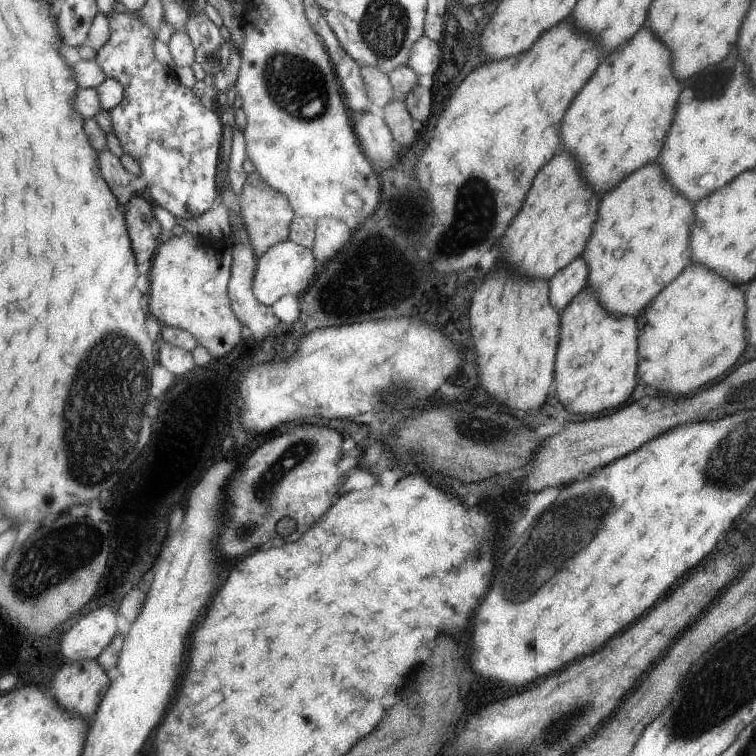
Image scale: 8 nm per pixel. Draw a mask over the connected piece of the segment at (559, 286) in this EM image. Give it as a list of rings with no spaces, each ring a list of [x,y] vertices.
[[[577,256],[568,266],[558,271],[549,280],[549,299],[554,308],[562,311],[577,296],[578,292],[588,286],[589,264]]]

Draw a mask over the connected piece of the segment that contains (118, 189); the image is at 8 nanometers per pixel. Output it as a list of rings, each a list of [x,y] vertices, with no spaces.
[[[109,150],[99,152],[98,164],[100,165],[100,173],[102,173],[104,181],[110,186],[112,193],[122,204],[128,204],[136,194],[134,191],[126,192],[124,187],[137,176],[126,170],[120,161],[120,157],[116,157]]]

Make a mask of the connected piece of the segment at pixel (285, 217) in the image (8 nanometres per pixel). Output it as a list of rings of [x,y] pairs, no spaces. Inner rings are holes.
[[[257,171],[248,175],[239,199],[243,224],[251,240],[250,246],[258,258],[264,255],[270,247],[289,238],[289,224],[296,218],[296,213],[288,197],[266,184],[265,179]]]

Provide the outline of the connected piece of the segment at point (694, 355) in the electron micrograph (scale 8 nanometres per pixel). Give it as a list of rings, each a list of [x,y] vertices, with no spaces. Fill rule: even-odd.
[[[691,262],[638,316],[642,328],[642,368],[638,382],[662,392],[690,394],[716,380],[740,358],[748,346],[746,304],[740,287],[702,263]]]

